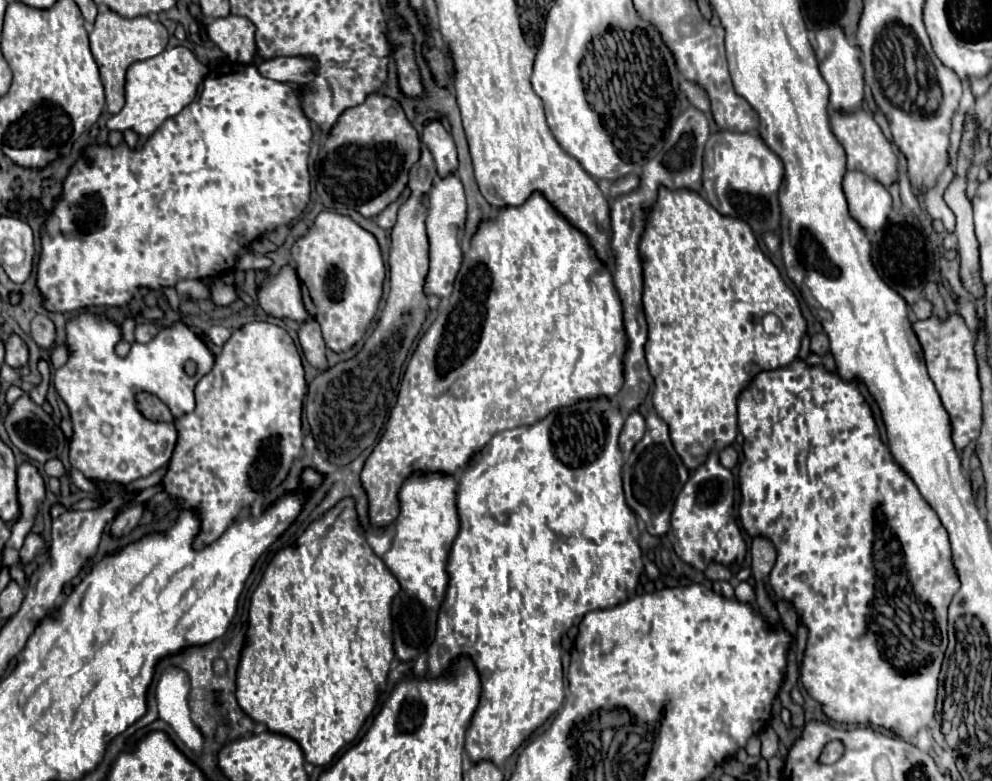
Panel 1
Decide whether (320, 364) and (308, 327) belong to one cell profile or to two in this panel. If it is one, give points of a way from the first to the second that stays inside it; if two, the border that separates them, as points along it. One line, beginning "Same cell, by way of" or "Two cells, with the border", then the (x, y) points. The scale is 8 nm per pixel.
Same cell, by way of (312, 346)

